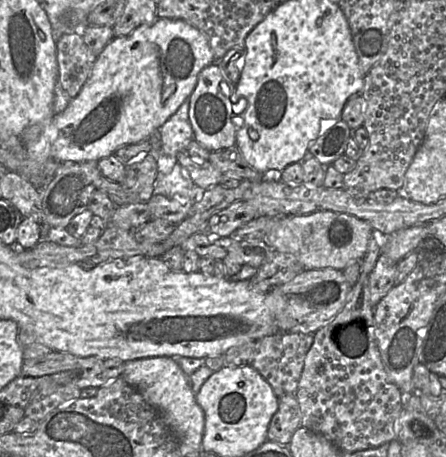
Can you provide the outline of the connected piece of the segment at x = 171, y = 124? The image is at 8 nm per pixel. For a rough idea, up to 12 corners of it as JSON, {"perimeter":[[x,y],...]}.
{"perimeter":[[188,97],[160,128],[161,153],[185,152],[194,134]]}

